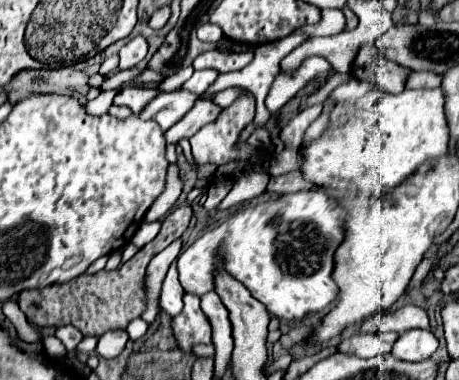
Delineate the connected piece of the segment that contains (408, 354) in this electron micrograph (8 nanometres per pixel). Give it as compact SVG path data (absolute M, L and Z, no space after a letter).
M412 329L398 337L398 341L392 347L392 355L400 361L424 361L430 359L436 347L438 339L432 335L432 331Z

